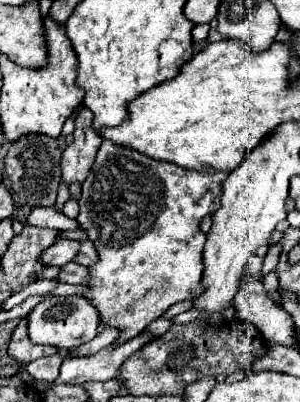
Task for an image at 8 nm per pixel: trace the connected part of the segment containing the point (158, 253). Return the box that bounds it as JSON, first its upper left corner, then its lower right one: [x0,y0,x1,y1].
[78,141,228,343]

